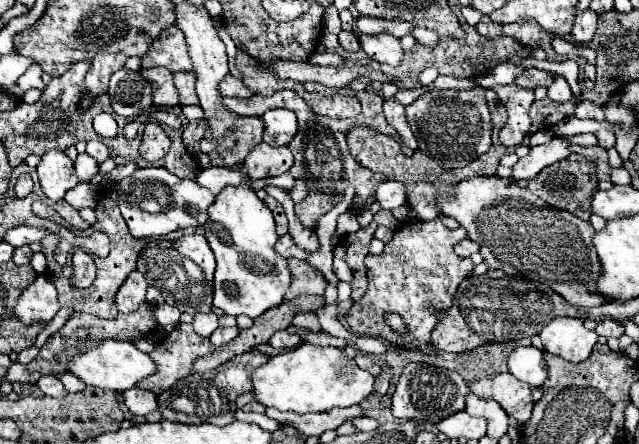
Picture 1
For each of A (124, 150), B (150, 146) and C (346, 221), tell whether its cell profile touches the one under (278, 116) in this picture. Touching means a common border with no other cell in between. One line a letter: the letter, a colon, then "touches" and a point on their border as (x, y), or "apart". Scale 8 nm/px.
A: apart
B: apart
C: apart

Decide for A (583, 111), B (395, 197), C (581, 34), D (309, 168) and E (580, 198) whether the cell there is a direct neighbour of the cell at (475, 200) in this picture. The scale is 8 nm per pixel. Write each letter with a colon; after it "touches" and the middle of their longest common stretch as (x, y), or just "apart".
A: apart
B: apart
C: apart
D: apart
E: touches (566, 211)

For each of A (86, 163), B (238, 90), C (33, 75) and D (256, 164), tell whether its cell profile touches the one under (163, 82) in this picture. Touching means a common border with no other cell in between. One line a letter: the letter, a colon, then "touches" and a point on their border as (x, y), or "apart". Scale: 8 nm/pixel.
A: apart
B: apart
C: apart
D: apart

